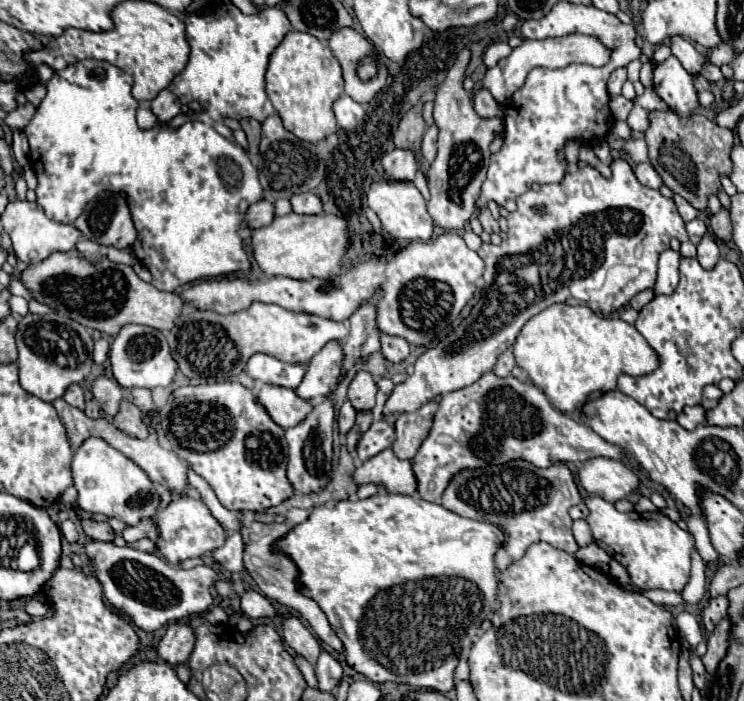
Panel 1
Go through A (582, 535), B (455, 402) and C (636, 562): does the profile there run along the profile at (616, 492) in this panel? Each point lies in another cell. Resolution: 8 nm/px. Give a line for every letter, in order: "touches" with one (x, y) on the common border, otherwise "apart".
A: apart
B: touches (603, 457)
C: touches (602, 497)

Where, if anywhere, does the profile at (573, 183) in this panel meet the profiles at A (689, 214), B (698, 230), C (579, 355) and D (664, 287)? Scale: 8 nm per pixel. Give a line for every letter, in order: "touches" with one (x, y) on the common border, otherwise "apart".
A: touches (677, 210)
B: touches (686, 231)
C: touches (561, 303)
D: touches (656, 266)

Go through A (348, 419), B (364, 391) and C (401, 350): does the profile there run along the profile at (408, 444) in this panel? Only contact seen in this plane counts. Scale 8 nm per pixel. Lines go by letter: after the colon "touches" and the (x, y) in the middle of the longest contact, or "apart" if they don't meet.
A: apart
B: apart
C: apart

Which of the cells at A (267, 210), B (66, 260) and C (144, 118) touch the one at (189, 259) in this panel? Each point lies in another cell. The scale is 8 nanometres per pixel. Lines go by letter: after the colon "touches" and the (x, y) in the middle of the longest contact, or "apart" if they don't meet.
A: touches (245, 214)
B: touches (162, 289)
C: touches (137, 122)

